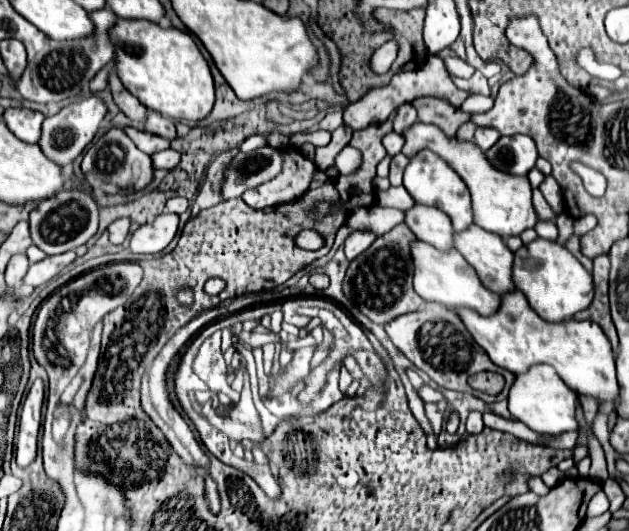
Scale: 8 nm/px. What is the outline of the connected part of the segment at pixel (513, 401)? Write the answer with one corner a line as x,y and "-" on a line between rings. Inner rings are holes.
530,367
530,371
524,371
522,375
516,375
514,385
510,387
508,395
508,409
510,413
526,423
536,433
544,435
560,435
564,431
578,431
578,421
574,415
576,405
576,393
558,379
558,373
552,367

